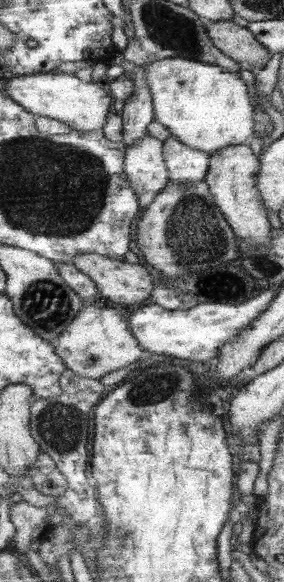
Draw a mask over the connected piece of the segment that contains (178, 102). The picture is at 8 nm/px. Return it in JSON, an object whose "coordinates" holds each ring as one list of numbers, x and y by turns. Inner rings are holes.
{"coordinates":[[162,58,149,64,145,78,150,82,154,96,156,119,167,126,178,139,197,150,207,151,210,155,230,144,248,143,255,132,256,109,251,104,249,86,241,74,229,72,215,63,192,58]]}

